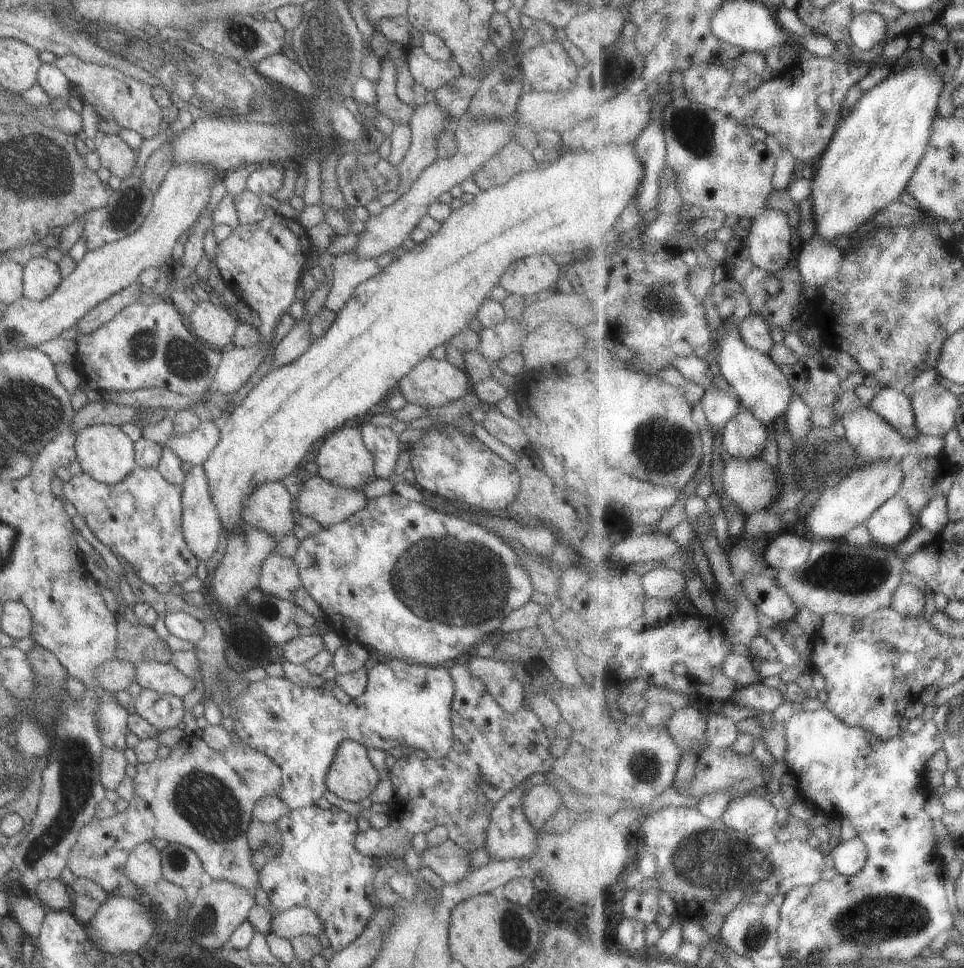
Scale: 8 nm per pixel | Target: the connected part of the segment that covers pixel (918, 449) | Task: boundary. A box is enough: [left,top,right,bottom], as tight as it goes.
[841,405,945,464]

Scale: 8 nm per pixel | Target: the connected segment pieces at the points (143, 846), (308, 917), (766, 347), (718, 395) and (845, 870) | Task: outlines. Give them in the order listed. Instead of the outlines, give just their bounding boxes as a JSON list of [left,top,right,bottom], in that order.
[[123,841,161,887],[269,905,322,941],[738,312,775,354],[702,390,743,429],[829,836,868,876]]

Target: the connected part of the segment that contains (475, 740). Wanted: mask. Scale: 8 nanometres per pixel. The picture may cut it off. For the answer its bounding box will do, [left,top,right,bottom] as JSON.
[354,659,553,858]

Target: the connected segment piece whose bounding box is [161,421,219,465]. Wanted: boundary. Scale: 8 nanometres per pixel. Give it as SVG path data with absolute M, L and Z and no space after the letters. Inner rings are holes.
M201 421L197 429L188 434L171 432L161 447L171 450L183 462L201 465L218 441L219 428L215 422Z

